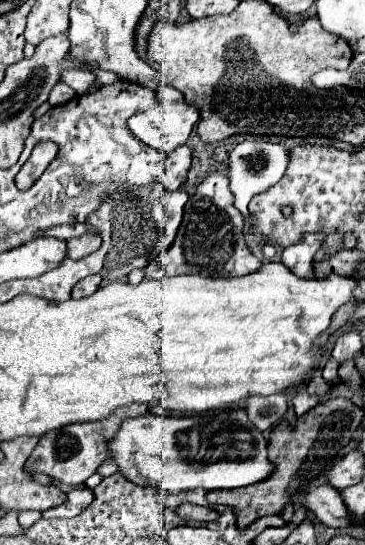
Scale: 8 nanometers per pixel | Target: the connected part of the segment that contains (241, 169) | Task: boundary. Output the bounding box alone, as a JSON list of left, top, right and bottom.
[230,136,288,214]

